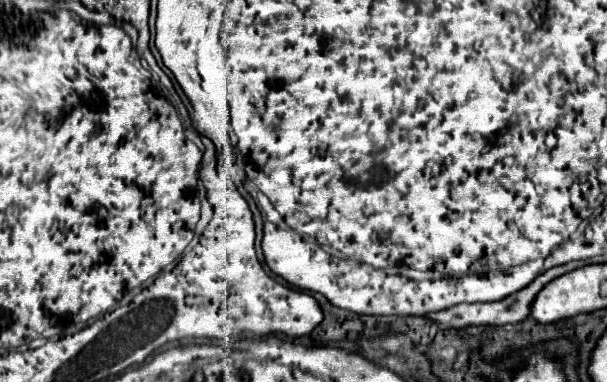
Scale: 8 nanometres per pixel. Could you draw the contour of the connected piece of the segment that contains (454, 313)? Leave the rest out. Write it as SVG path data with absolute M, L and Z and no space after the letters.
M568 262L568 264L562 264L562 266L556 266L556 268L550 268L546 272L542 272L534 282L530 282L526 288L498 300L498 302L474 302L474 304L460 304L460 306L454 306L454 308L448 308L444 312L438 312L438 314L430 314L432 320L436 320L440 326L448 326L452 324L454 328L464 328L464 326L480 326L480 324L496 324L496 326L502 326L502 324L514 324L514 322L522 322L530 316L530 308L538 296L538 292L542 290L542 286L546 286L548 282L552 282L554 278L566 274L566 272L572 272L580 266L586 266L584 262Z

